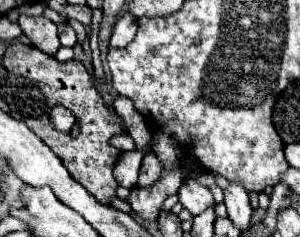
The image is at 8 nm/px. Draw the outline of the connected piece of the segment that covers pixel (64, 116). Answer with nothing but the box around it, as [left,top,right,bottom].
[50,106,74,132]

